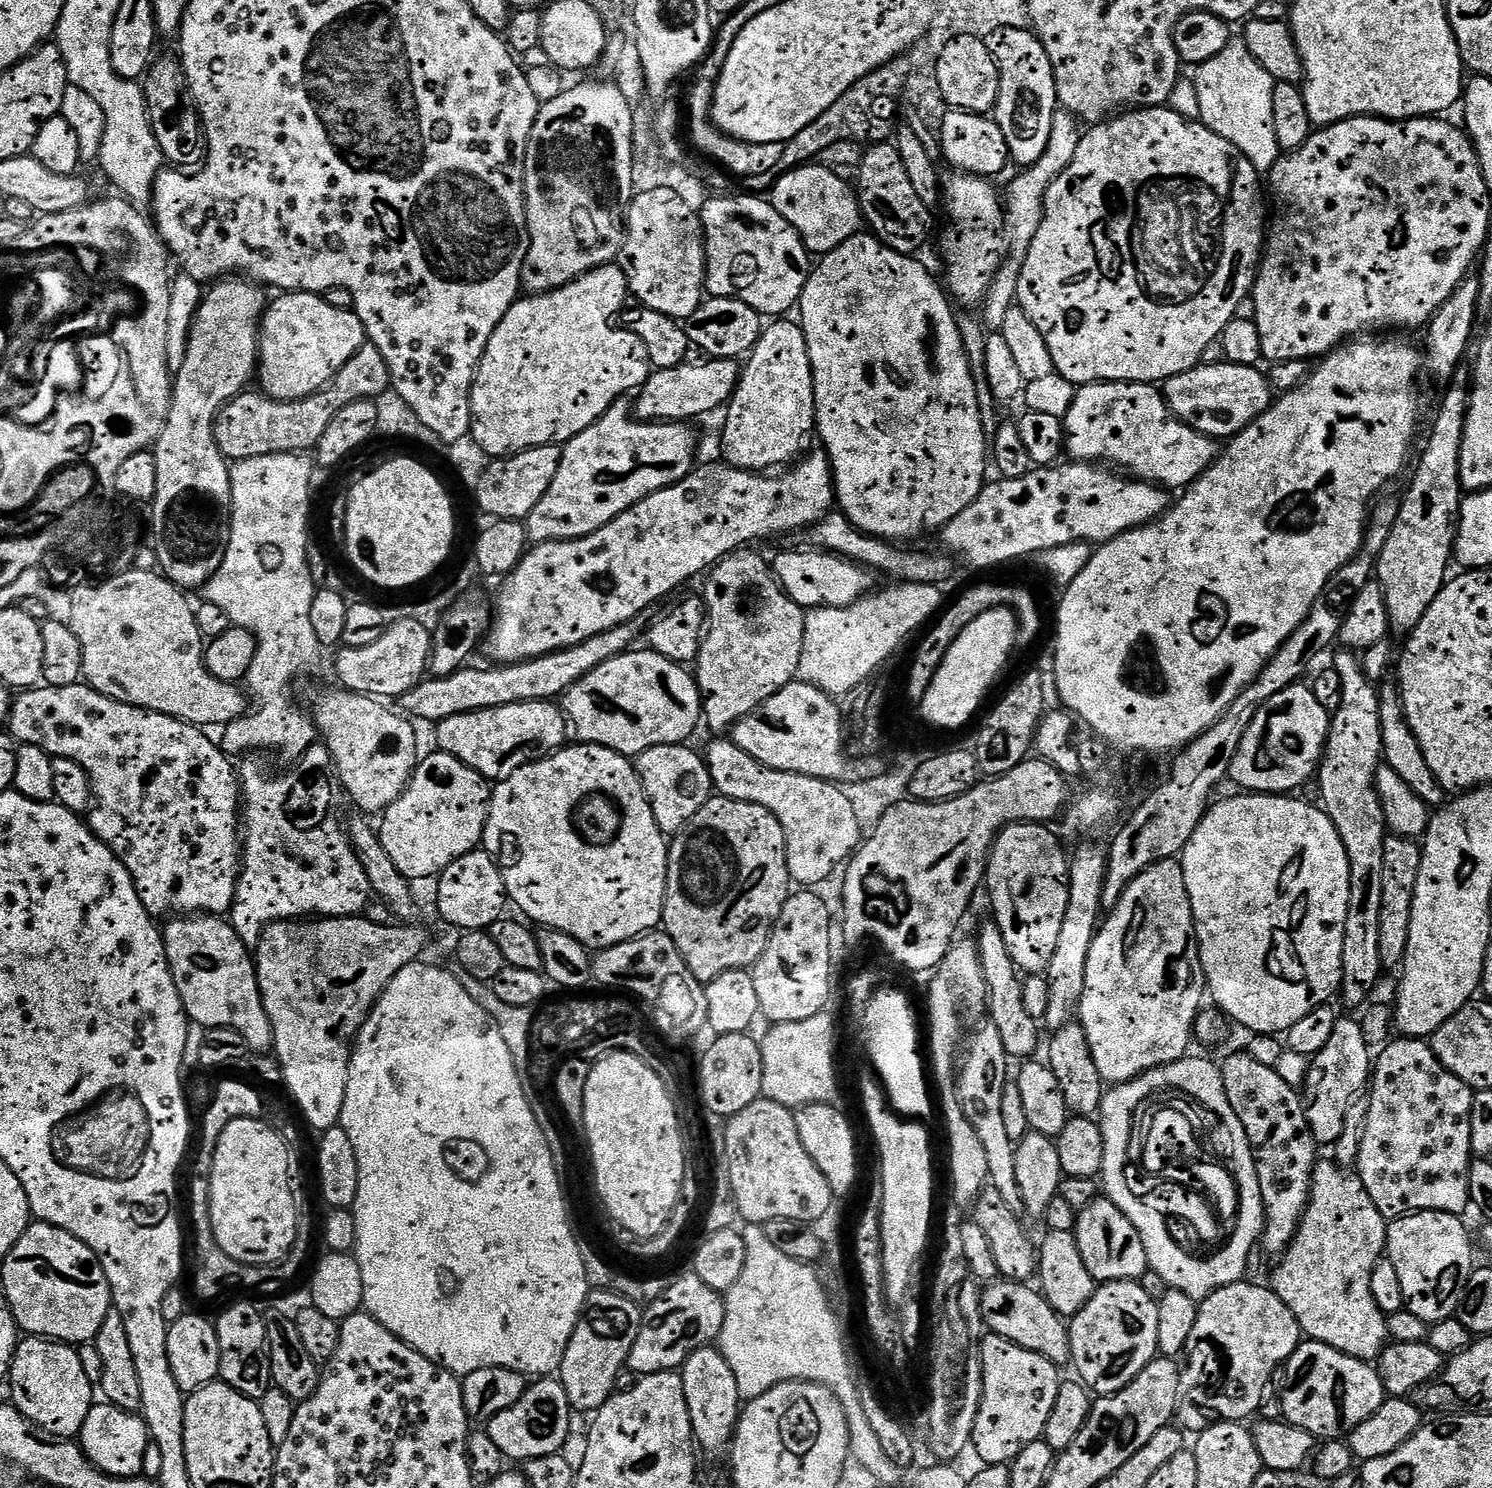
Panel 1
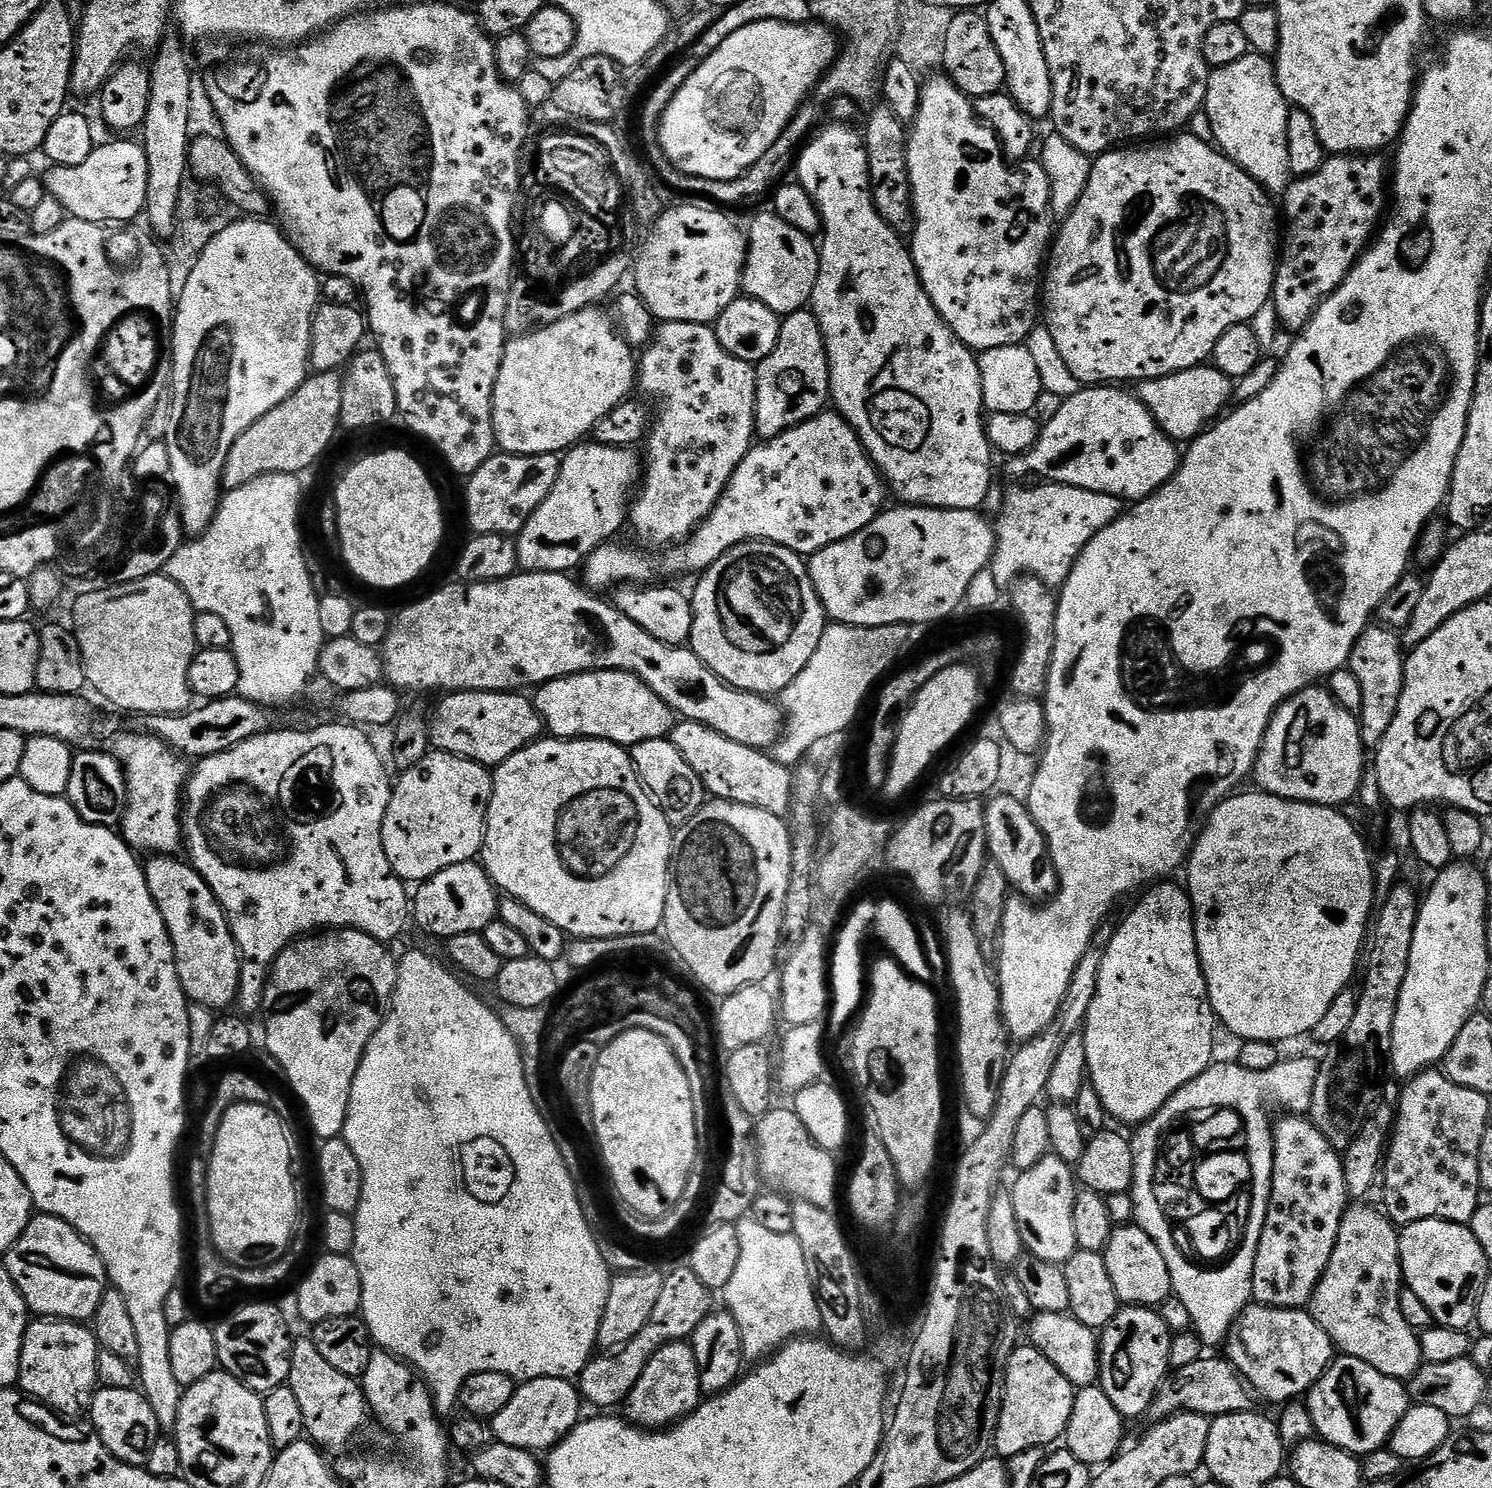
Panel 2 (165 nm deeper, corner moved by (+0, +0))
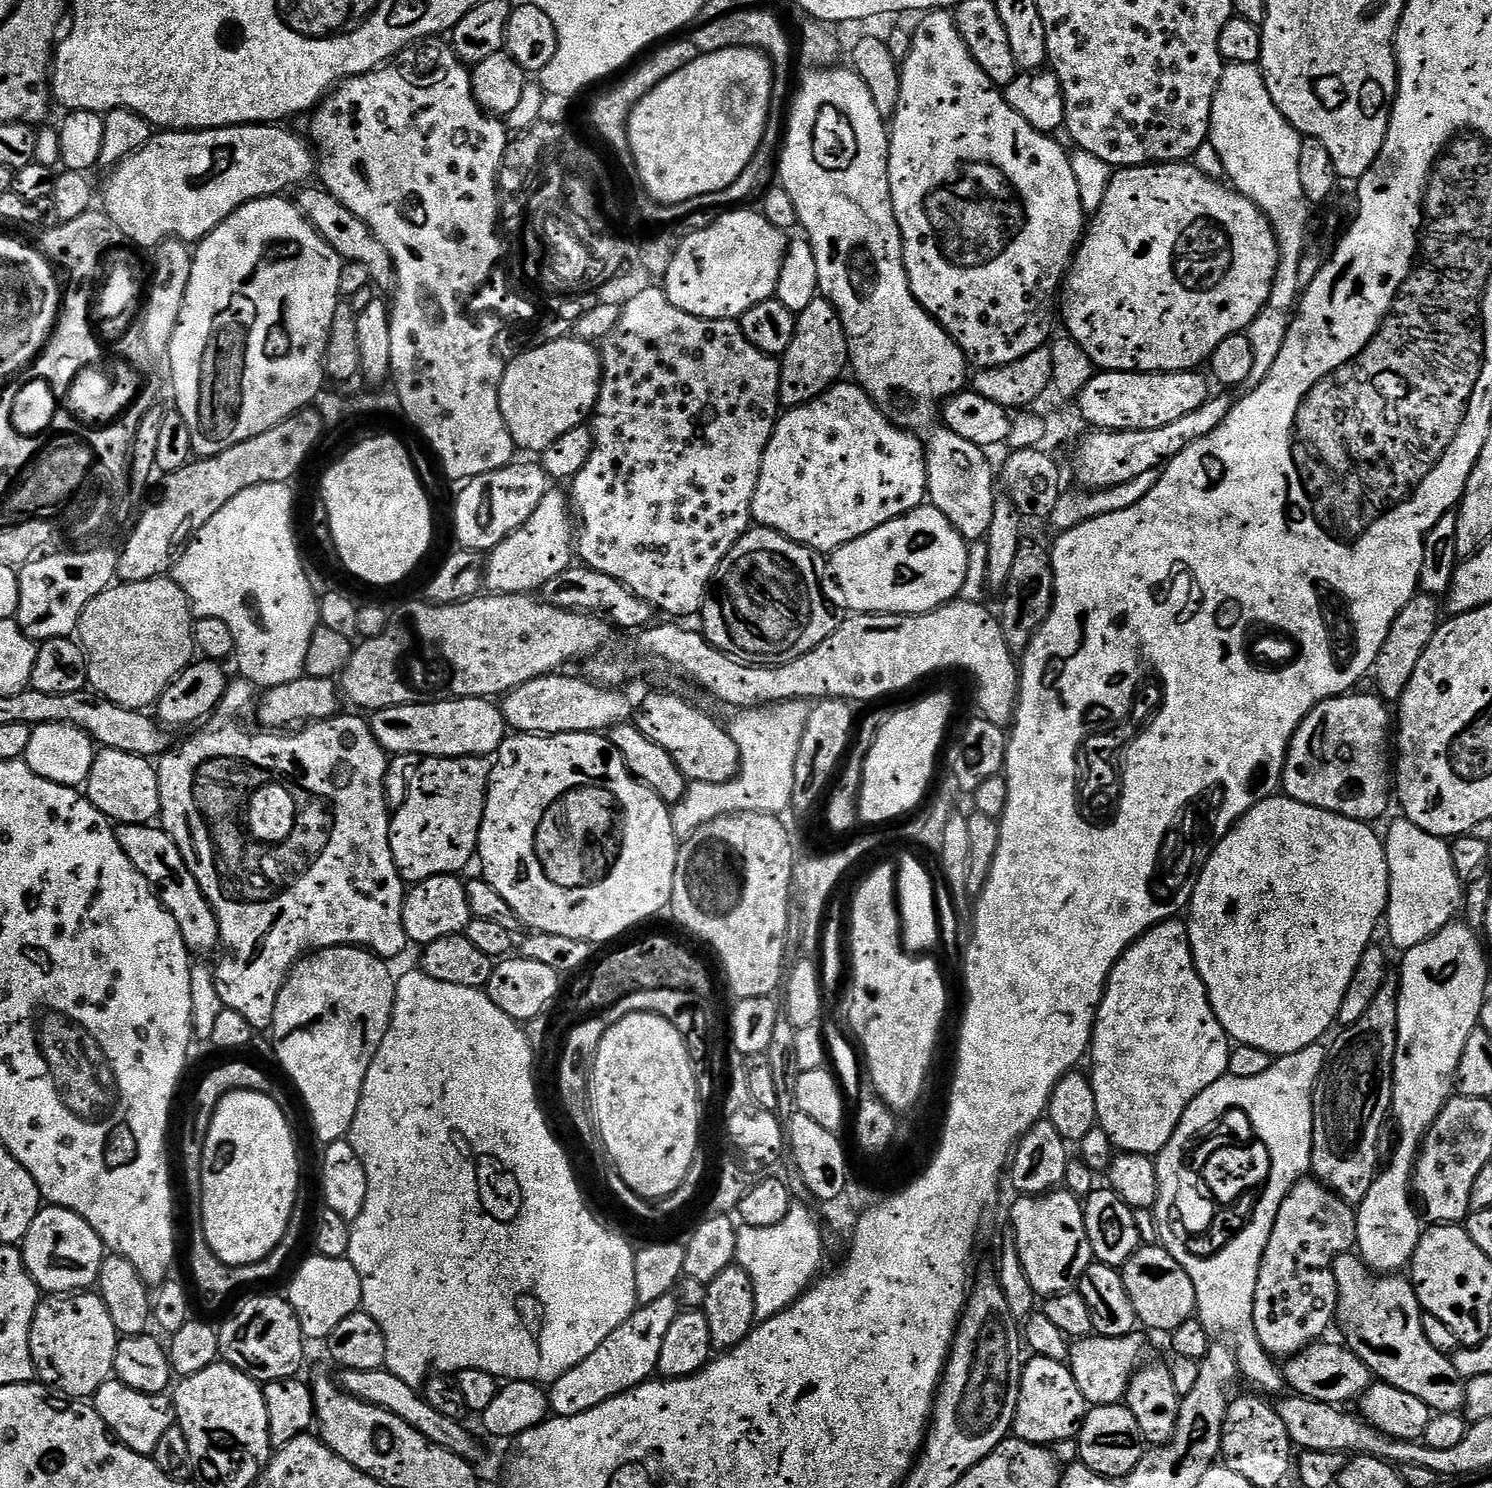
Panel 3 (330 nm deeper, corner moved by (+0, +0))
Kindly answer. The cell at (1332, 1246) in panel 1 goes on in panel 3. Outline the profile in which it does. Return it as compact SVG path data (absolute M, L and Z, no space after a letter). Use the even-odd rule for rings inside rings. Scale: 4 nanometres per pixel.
M1345 1254L1340 1256L1332 1263L1332 1273L1336 1279L1336 1314L1334 1317L1335 1323L1340 1324L1340 1328L1344 1331L1347 1347L1351 1348L1353 1354L1359 1358L1369 1370L1372 1371L1373 1377L1377 1381L1394 1386L1398 1390L1402 1390L1406 1394L1414 1394L1414 1398L1422 1398L1422 1402L1426 1402L1426 1406L1432 1409L1433 1413L1439 1414L1441 1412L1459 1413L1464 1407L1464 1397L1466 1395L1465 1381L1461 1380L1458 1370L1454 1370L1451 1359L1444 1356L1438 1350L1434 1350L1434 1346L1430 1346L1430 1341L1426 1339L1426 1334L1422 1334L1422 1318L1425 1313L1422 1311L1416 1291L1412 1285L1411 1279L1405 1278L1400 1274L1377 1274L1360 1259L1356 1254Z

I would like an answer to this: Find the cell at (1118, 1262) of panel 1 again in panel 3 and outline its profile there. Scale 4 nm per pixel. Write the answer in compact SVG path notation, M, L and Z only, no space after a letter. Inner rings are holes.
M1141 1246L1126 1261L1122 1269L1126 1294L1134 1302L1134 1314L1141 1325L1156 1332L1171 1334L1187 1320L1196 1316L1196 1295L1190 1274L1174 1262L1174 1258L1162 1246Z

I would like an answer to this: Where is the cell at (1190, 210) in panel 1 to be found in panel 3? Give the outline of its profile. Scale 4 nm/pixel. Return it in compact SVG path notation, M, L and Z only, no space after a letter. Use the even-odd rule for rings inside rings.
M1177 162L1175 164L1143 164L1137 168L1121 168L1113 171L1110 186L1106 186L1106 198L1102 198L1102 206L1091 217L1086 231L1080 241L1080 246L1076 250L1076 255L1072 257L1072 267L1068 269L1062 285L1062 324L1068 327L1067 335L1085 351L1089 360L1097 369L1106 372L1187 372L1189 370L1199 369L1200 363L1207 361L1212 352L1222 342L1222 338L1243 333L1254 322L1254 318L1259 315L1260 311L1268 303L1272 293L1272 283L1276 280L1276 271L1280 265L1280 247L1276 241L1278 233L1272 228L1271 222L1266 218L1266 214L1250 198L1246 198L1241 192L1229 186L1227 183L1219 180L1211 180L1206 174L1202 174L1196 169L1195 163Z

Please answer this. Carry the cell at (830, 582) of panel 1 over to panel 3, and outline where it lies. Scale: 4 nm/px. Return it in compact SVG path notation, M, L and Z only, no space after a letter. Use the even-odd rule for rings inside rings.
M931 506L915 508L905 516L894 518L854 542L837 548L831 553L832 576L840 587L847 611L852 614L871 614L873 616L917 616L926 614L943 604L950 604L959 597L962 582L966 582L968 547L963 536L942 514L942 510Z

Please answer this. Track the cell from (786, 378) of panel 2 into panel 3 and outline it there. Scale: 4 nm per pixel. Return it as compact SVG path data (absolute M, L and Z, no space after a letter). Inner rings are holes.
M818 298L799 312L790 346L780 360L780 407L797 408L818 398L841 379L849 367L848 339L842 322L828 300Z

